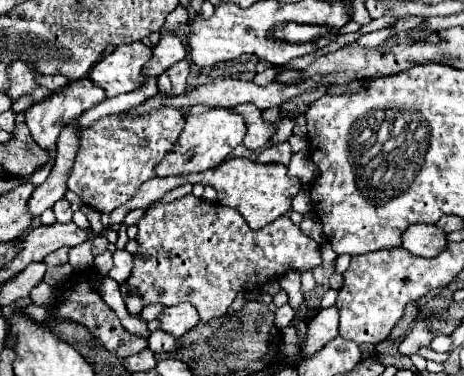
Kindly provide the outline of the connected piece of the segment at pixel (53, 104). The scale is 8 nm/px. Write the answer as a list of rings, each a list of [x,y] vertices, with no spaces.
[[[81,79],[81,81],[73,81],[69,83],[65,89],[61,89],[61,93],[51,93],[45,101],[33,103],[27,111],[25,111],[25,123],[31,131],[31,137],[35,139],[35,143],[43,149],[55,149],[57,145],[57,137],[61,133],[61,129],[65,127],[65,123],[73,117],[79,117],[83,111],[91,109],[93,105],[97,105],[99,101],[105,99],[105,93],[101,87],[93,85],[89,79]]]

